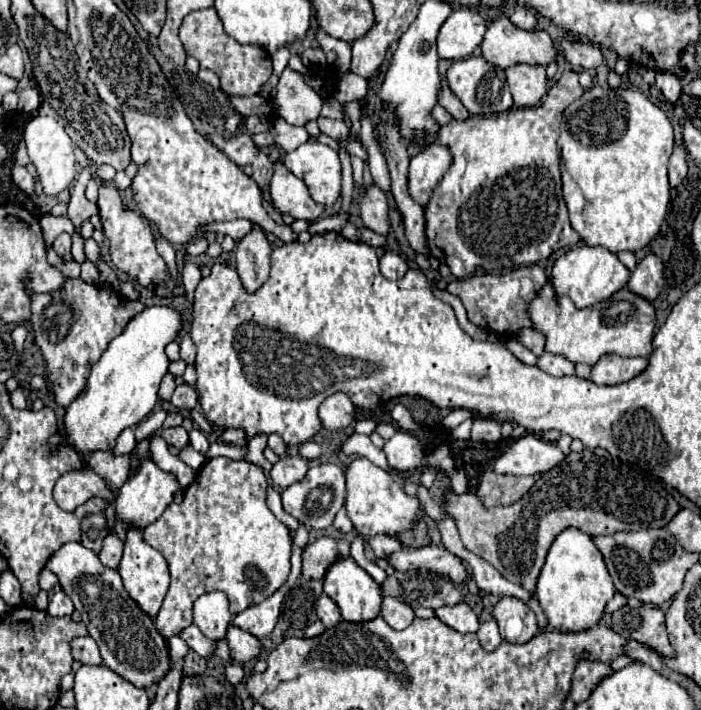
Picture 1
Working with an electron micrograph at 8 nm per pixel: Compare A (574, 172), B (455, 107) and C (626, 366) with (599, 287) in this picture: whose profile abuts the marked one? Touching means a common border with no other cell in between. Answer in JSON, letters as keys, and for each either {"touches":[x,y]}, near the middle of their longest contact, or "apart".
{"A":{"touches":[599,245]},"B":"apart","C":"apart"}

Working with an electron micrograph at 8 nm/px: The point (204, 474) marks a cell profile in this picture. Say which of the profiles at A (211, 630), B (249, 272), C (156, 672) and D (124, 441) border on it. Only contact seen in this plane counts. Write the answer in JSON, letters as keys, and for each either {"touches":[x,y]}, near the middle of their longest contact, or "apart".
{"A":{"touches":[208,593]},"B":"apart","C":{"touches":[157,630]},"D":"apart"}

